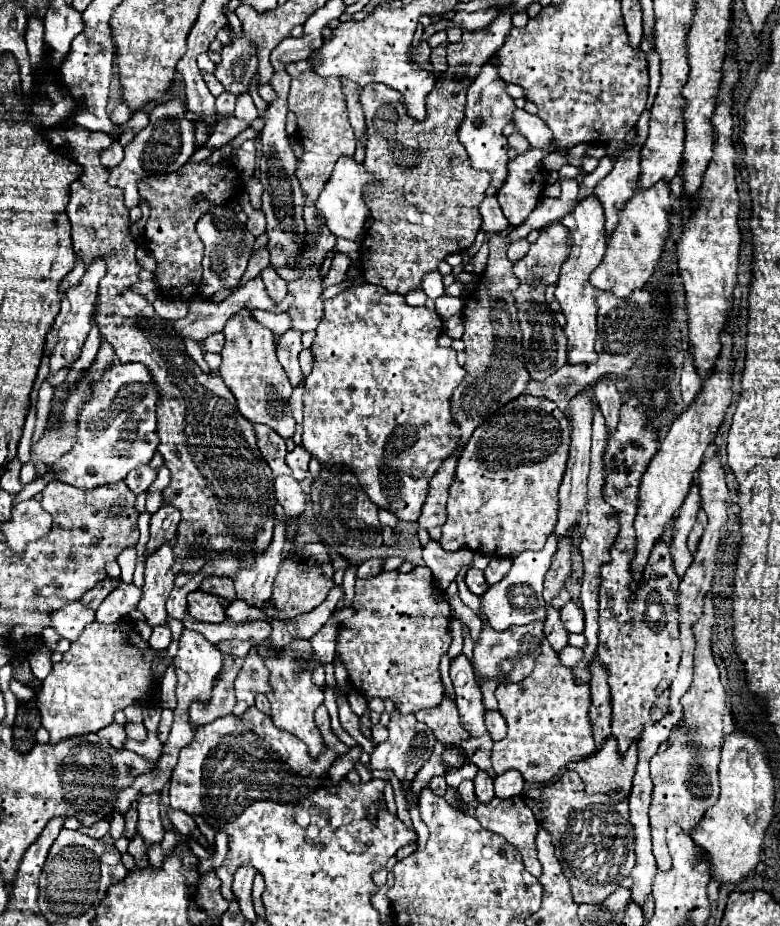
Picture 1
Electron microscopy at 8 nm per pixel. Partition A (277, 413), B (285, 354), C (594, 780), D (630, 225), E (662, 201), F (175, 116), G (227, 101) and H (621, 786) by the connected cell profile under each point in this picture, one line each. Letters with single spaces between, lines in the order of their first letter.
A
B
C H
D E
F
G

